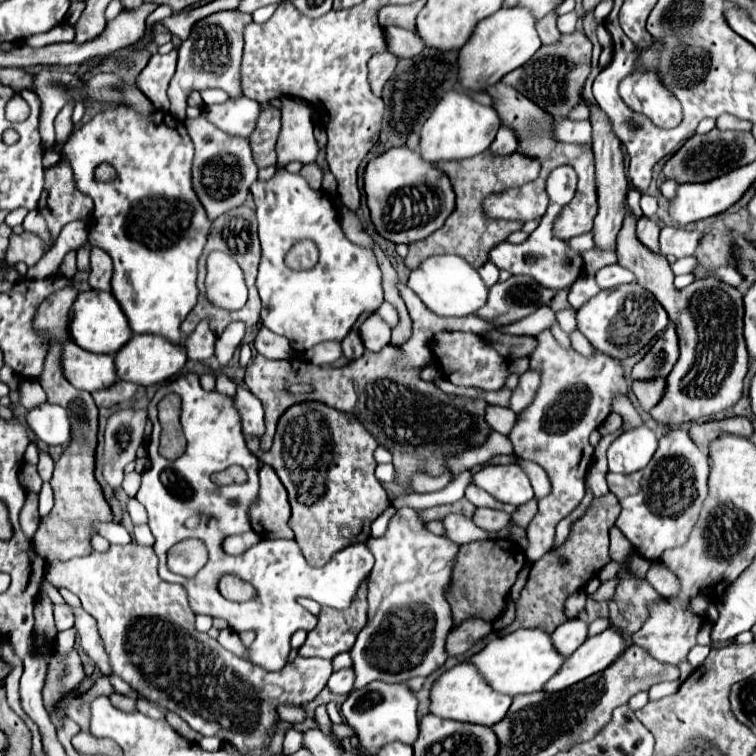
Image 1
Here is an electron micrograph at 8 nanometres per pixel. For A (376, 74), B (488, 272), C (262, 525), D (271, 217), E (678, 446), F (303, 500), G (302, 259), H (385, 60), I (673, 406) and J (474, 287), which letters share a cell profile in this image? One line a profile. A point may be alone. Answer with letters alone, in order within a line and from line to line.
A H
B
C
D
E
F
G
I
J

